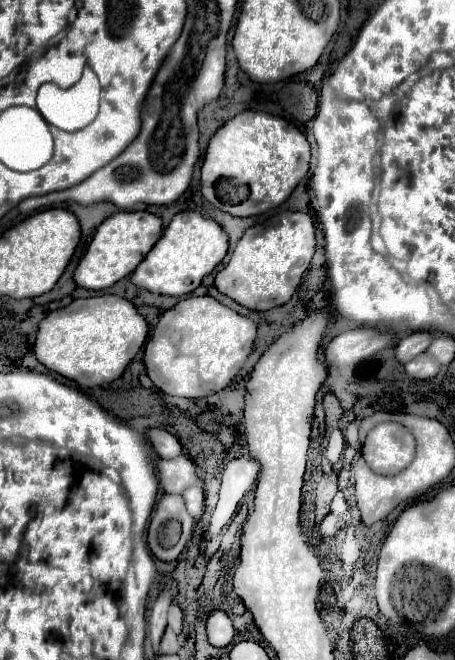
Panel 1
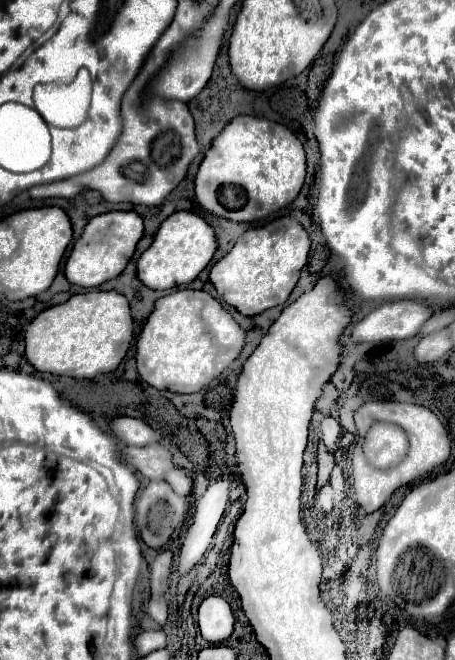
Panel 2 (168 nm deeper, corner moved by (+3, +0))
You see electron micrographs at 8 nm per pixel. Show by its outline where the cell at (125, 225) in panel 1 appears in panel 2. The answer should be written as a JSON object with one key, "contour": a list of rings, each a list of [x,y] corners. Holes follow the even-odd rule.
{"contour":[[[110,211],[90,219],[88,225],[84,227],[82,237],[74,243],[74,249],[66,261],[64,269],[66,279],[72,285],[92,289],[118,277],[124,271],[126,263],[130,261],[136,243],[142,239],[142,235],[144,235],[144,221],[134,211]]]}

